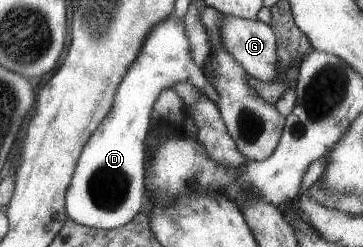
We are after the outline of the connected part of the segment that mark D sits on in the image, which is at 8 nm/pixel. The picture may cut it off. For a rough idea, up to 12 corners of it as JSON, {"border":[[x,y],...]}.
{"border":[[182,20],[150,29],[83,146],[66,219],[115,229],[143,210],[146,139],[164,89],[195,85]]}

